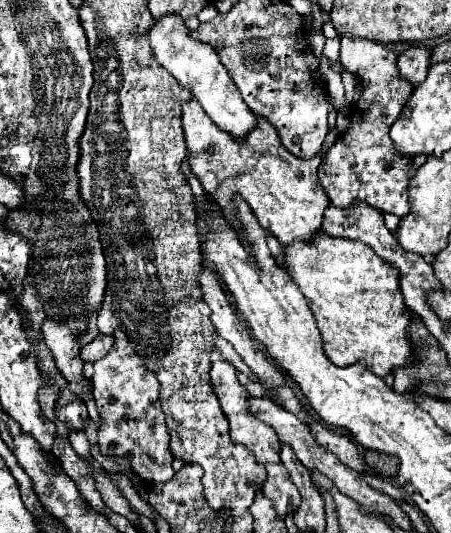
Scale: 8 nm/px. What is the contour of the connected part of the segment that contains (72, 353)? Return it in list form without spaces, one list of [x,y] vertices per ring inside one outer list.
[[[45,319],[41,323],[41,331],[45,335],[45,343],[61,371],[61,375],[69,381],[69,383],[91,383],[89,379],[85,379],[83,375],[83,365],[85,361],[79,355],[79,343],[77,339],[73,339],[73,335],[69,335],[69,329],[61,323],[53,323],[53,319]]]

